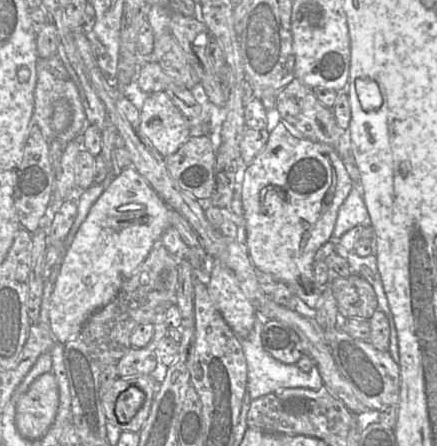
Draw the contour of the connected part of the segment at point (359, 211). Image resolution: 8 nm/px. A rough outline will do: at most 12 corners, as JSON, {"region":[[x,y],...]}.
{"region":[[353,186],[338,211],[332,239],[339,241],[371,219],[360,188]]}

